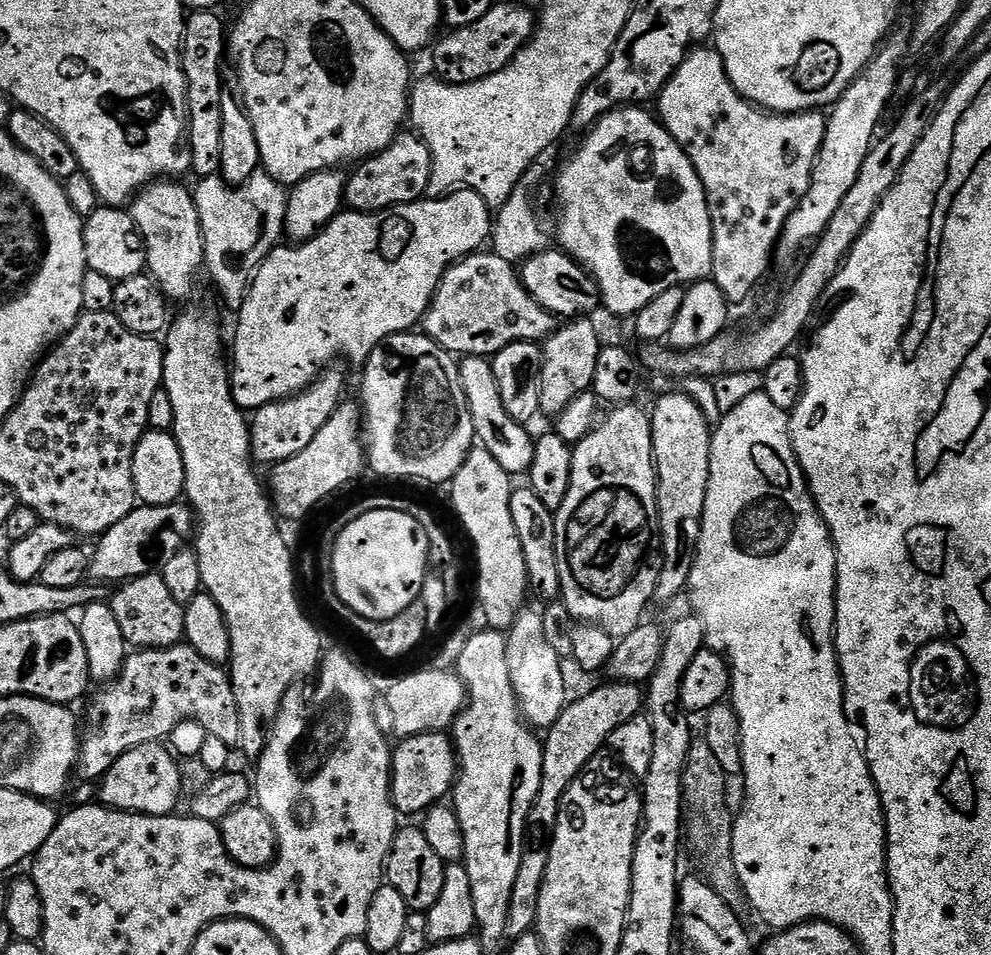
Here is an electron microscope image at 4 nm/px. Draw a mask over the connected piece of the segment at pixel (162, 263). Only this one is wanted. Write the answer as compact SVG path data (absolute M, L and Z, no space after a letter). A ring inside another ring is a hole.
M161 178L148 185L130 205L130 211L136 228L144 240L144 251L146 253L147 271L155 278L164 295L169 301L184 300L196 288L196 279L200 272L205 271L204 266L204 235L200 229L200 219L196 209L196 198L191 191L188 192L172 178Z

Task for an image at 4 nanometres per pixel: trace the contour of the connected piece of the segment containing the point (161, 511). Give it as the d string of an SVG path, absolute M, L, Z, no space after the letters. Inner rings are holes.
M187 503L145 504L133 508L122 522L114 522L95 541L96 549L91 549L88 562L89 577L95 583L119 586L139 576L149 575L148 563L163 566L174 554L182 550L180 540L193 535L194 513Z

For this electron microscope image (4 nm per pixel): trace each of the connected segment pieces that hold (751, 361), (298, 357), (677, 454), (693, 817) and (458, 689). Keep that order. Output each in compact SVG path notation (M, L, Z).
M930 85L920 97L917 95L905 103L909 104L905 106L904 114L897 120L896 125L886 136L881 135L873 143L870 154L866 154L862 162L862 170L858 170L858 178L854 181L854 186L850 186L850 194L846 194L846 198L842 198L842 206L834 210L834 218L830 218L828 229L820 235L819 240L815 241L811 249L813 252L801 268L796 281L793 282L788 293L781 298L776 313L761 328L756 328L745 336L721 334L718 338L706 342L706 346L689 352L681 352L660 342L648 342L643 345L644 349L638 352L641 365L647 371L649 368L660 376L717 378L716 376L724 376L727 372L760 374L779 356L789 355L793 351L792 343L803 334L804 327L811 322L820 299L822 301L825 299L830 282L834 282L848 252L866 230L870 218L874 218L882 198L892 189L894 182L902 174L910 154L914 154L918 142L926 134L926 130L932 124L932 119L940 111L945 95L946 88L942 85Z
M469 188L449 191L443 196L416 200L413 204L403 204L388 208L385 212L354 212L351 210L341 211L331 222L312 240L295 246L277 246L265 260L260 263L256 271L256 277L248 287L248 297L244 305L238 310L240 325L236 328L236 341L230 344L230 375L232 377L232 397L236 405L245 410L255 410L272 404L275 400L287 400L309 388L319 377L325 366L331 365L335 356L344 355L346 359L353 360L356 366L363 365L368 355L386 338L396 336L399 332L407 332L415 329L423 321L426 310L432 301L432 295L444 277L444 271L457 264L465 256L471 256L483 249L489 243L492 226L494 223L493 213L488 203Z
M681 390L662 397L650 408L650 415L662 549L655 599L668 604L679 592L681 595L687 589L690 570L694 570L710 478L710 450L714 428L708 424L706 414L699 408L698 402Z
M702 738L693 739L690 754L686 754L686 770L684 771L684 810L686 813L687 831L692 831L692 848L700 859L699 871L708 885L715 890L718 898L730 906L737 914L749 911L750 905L744 888L738 878L738 870L734 866L732 853L733 809L728 809L728 777L722 770L718 758L710 750L710 746Z
M427 670L428 672L412 672L409 676L404 676L388 692L388 716L392 719L391 735L396 738L406 736L417 736L427 732L444 732L451 729L456 723L456 717L464 711L466 707L466 689L463 680L455 671L437 672Z

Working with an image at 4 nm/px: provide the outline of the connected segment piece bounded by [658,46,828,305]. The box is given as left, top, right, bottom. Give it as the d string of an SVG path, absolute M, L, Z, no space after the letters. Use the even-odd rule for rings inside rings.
M712 46L697 47L684 57L684 61L678 66L676 73L671 76L666 82L666 86L661 90L658 97L659 104L658 119L660 123L676 139L678 146L682 146L682 150L690 158L694 170L698 170L698 178L702 182L704 193L708 199L708 209L712 219L712 274L710 279L716 283L718 290L722 290L724 297L733 305L740 304L759 286L760 279L763 278L768 270L768 262L773 261L776 243L780 241L786 218L790 218L790 214L794 214L798 202L802 202L806 190L810 190L810 178L814 174L816 159L820 153L820 147L824 142L824 135L828 126L825 113L820 110L813 110L811 112L777 114L752 104L738 94L738 90L730 82L730 78L726 74L722 58L716 52L715 47Z

